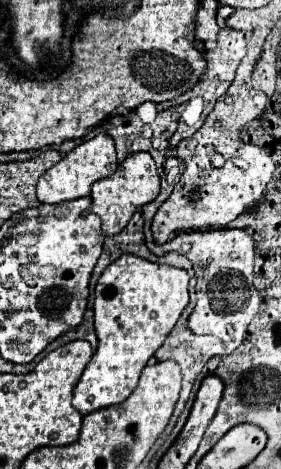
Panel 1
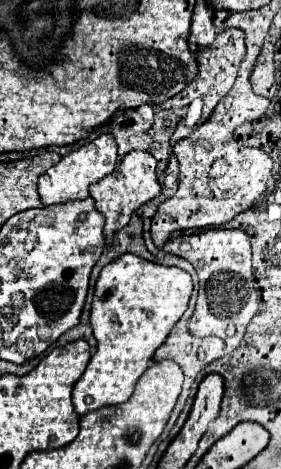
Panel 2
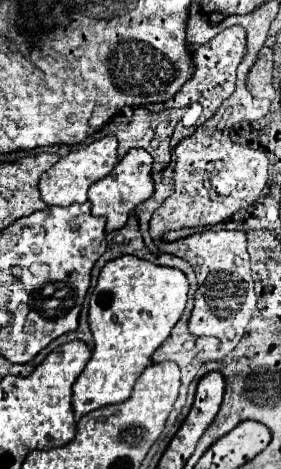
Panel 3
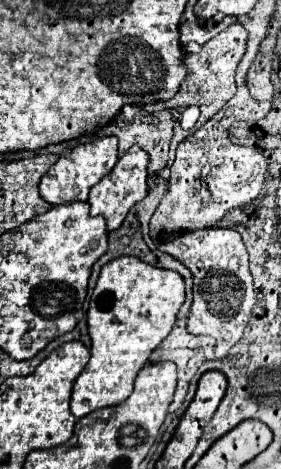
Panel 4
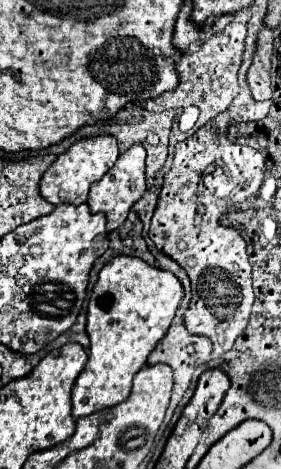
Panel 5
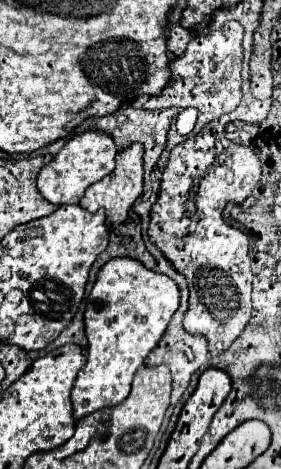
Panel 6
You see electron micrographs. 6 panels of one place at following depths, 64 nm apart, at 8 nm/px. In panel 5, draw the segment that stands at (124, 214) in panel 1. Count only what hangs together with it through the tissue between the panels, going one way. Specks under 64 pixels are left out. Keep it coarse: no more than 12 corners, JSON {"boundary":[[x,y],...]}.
{"boundary":[[130,146],[90,188],[108,230],[126,220],[146,192],[144,148]]}

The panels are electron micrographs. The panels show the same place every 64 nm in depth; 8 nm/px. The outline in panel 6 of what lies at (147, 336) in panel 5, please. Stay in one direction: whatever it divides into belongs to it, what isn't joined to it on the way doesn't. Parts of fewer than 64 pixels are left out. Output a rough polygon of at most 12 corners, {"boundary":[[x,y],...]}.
{"boundary":[[108,260],[86,300],[74,418],[120,404],[178,310],[172,278]]}

